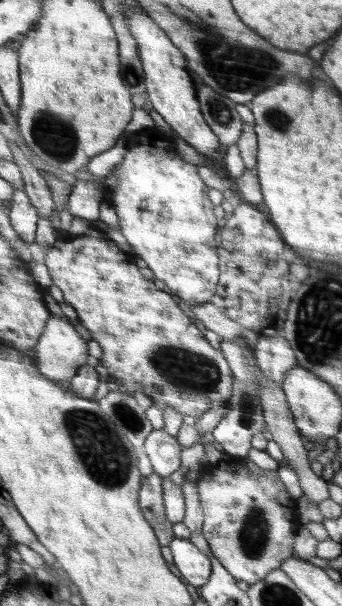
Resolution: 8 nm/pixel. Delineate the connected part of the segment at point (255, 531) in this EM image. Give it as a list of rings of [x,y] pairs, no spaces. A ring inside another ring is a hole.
[[[243,460],[234,462],[230,469],[216,468],[212,474],[204,476],[200,481],[200,497],[205,510],[206,539],[211,544],[213,553],[222,564],[238,579],[249,585],[260,582],[269,572],[281,566],[286,559],[292,556],[292,542],[294,542],[294,510],[296,502],[284,490],[284,484],[276,471],[260,469],[258,476],[244,464]]]

